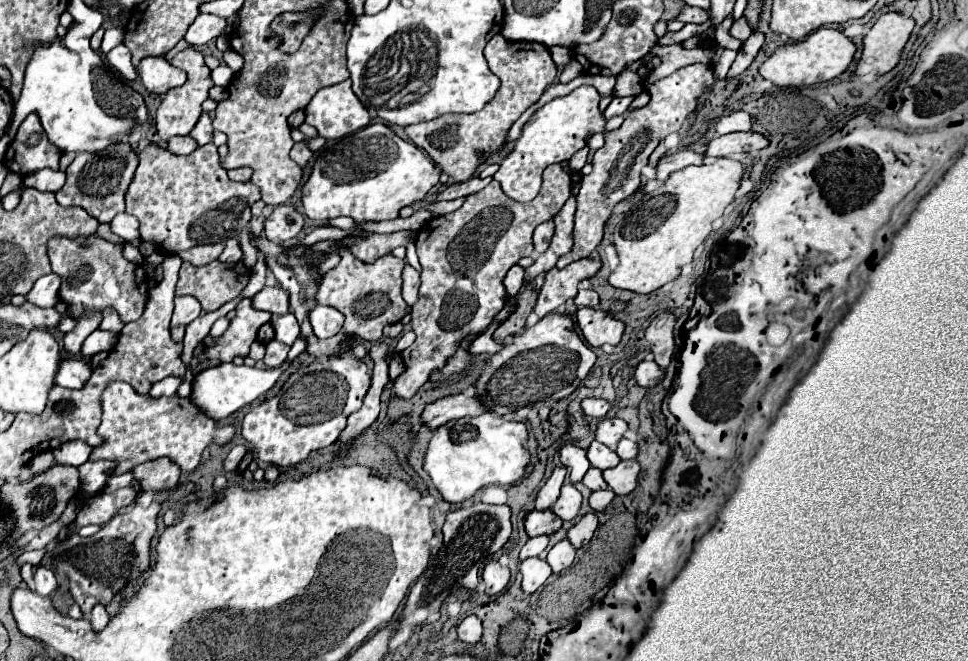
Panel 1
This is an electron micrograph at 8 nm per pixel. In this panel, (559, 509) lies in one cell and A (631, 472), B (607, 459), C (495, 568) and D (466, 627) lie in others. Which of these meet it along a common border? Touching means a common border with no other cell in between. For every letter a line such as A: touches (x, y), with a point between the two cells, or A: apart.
A: apart
B: apart
C: apart
D: apart

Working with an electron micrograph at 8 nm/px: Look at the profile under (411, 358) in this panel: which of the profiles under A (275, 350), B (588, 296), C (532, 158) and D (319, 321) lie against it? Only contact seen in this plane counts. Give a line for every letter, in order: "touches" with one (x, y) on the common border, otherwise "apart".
A: apart
B: apart
C: touches (530, 199)
D: apart

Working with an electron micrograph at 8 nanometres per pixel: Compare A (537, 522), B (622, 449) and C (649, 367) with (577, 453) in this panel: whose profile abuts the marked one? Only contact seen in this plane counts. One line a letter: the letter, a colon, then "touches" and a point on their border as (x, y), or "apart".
A: apart
B: apart
C: apart

